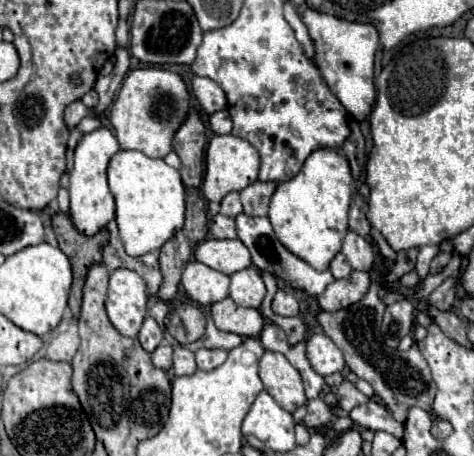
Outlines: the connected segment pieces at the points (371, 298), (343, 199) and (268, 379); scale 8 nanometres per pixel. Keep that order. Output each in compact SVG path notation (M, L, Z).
M372 286L360 302L348 306L346 310L320 312L318 322L322 324L326 336L332 338L332 342L342 350L348 368L374 388L374 394L384 400L386 408L392 412L392 416L398 422L404 422L412 406L420 406L424 410L432 408L432 402L436 396L436 384L416 344L408 352L398 352L384 346L382 340L374 336L374 322L380 322L378 302L382 300L378 296L376 286Z
M316 148L304 162L302 170L286 182L276 186L276 192L270 198L270 222L276 230L280 242L294 252L298 258L306 260L316 270L326 270L330 260L340 252L342 240L348 232L348 210L352 200L352 172L348 158L338 148Z
M266 350L260 358L260 378L264 390L288 412L306 404L304 386L298 370L280 352Z

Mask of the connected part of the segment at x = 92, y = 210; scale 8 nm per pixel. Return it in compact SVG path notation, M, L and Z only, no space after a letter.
M98 128L90 134L84 134L80 144L74 150L74 168L70 172L70 218L74 226L84 234L92 236L106 228L108 222L116 218L116 208L114 208L114 196L108 190L106 182L106 166L110 158L120 150L120 144L112 136L108 128Z

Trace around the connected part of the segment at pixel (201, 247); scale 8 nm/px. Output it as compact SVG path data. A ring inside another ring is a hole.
M206 238L196 246L194 258L222 274L228 274L228 276L238 270L244 270L252 264L250 252L240 240Z

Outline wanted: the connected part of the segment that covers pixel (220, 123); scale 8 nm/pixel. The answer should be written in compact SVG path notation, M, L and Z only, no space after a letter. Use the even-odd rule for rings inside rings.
M220 110L210 116L210 128L214 134L230 134L232 132L232 118L228 110Z

